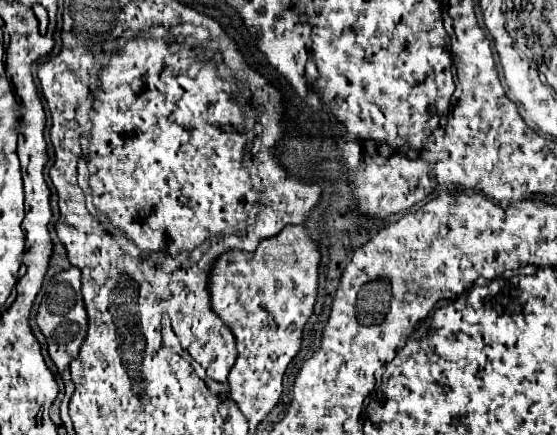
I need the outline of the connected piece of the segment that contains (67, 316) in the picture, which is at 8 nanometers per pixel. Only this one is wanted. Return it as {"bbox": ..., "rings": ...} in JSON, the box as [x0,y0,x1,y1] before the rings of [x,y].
{"bbox":[37,267,89,415],"rings":[[[69,267],[49,281],[47,293],[45,293],[45,297],[39,305],[39,311],[37,311],[37,323],[43,331],[43,335],[47,337],[49,355],[63,377],[65,397],[61,401],[61,413],[69,415],[67,407],[69,407],[69,399],[73,395],[73,381],[69,377],[69,363],[79,355],[79,349],[81,349],[81,345],[87,337],[87,329],[89,329],[89,317],[85,315],[85,303],[81,299],[81,269]]]}

